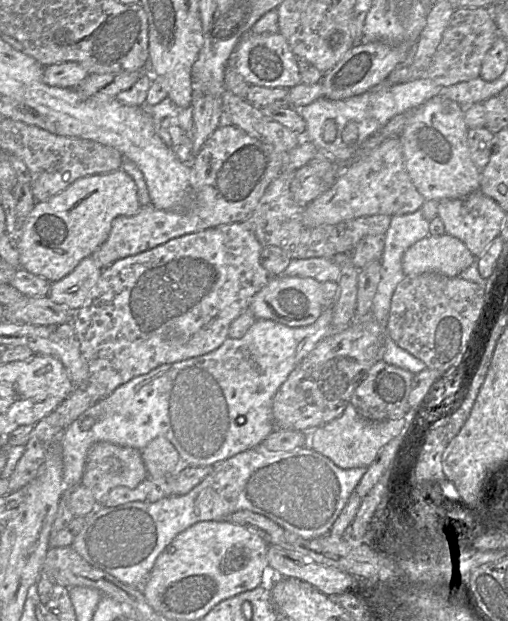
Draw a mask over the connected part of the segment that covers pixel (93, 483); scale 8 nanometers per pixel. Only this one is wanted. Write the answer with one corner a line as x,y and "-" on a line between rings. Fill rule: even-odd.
98,442
93,444
87,452
79,485
87,488
92,493
97,504
101,505
104,497
111,489
115,487
135,488
146,479
147,475
140,450
115,445
110,442

